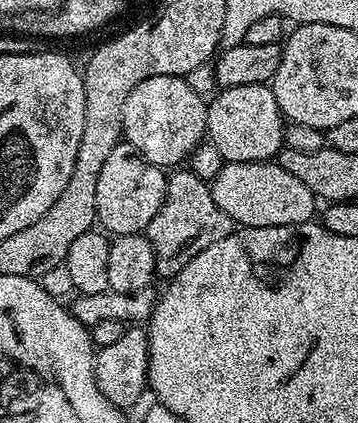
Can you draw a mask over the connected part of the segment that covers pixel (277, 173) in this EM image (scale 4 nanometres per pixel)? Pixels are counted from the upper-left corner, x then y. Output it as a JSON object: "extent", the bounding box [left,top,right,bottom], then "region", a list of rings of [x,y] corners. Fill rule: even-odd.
{"extent":[210,161,317,227],"region":[[[278,161],[265,163],[224,162],[221,173],[210,180],[213,201],[229,213],[232,224],[239,227],[296,227],[316,218],[317,198],[308,186],[297,181]]]}

